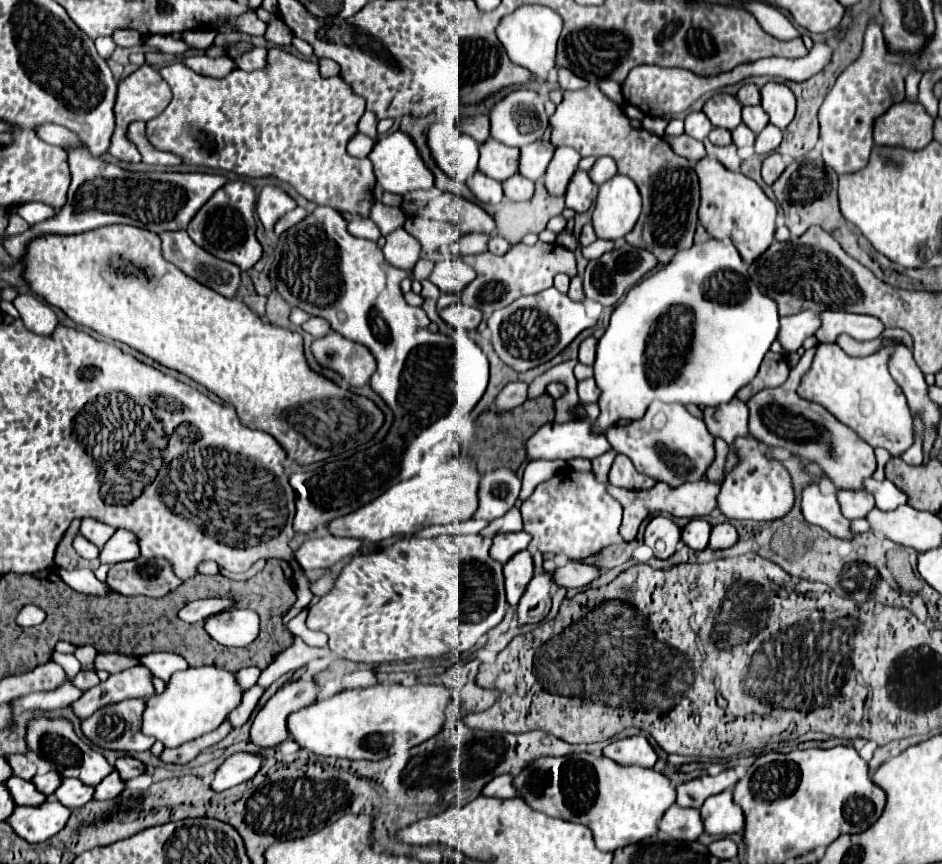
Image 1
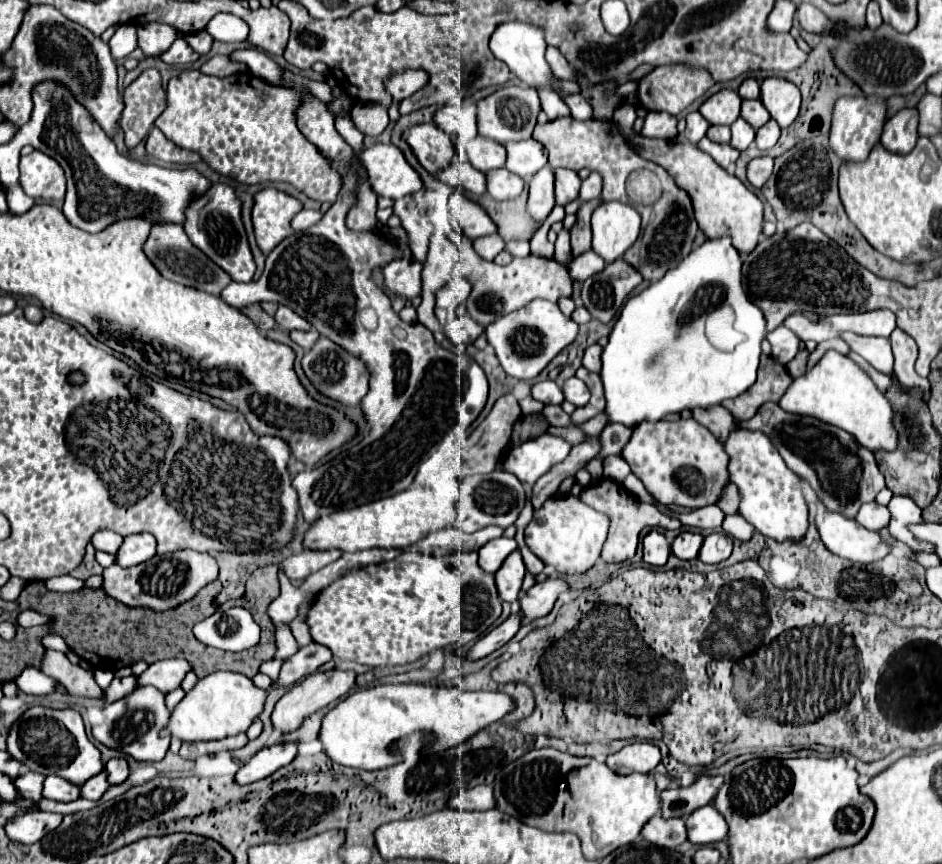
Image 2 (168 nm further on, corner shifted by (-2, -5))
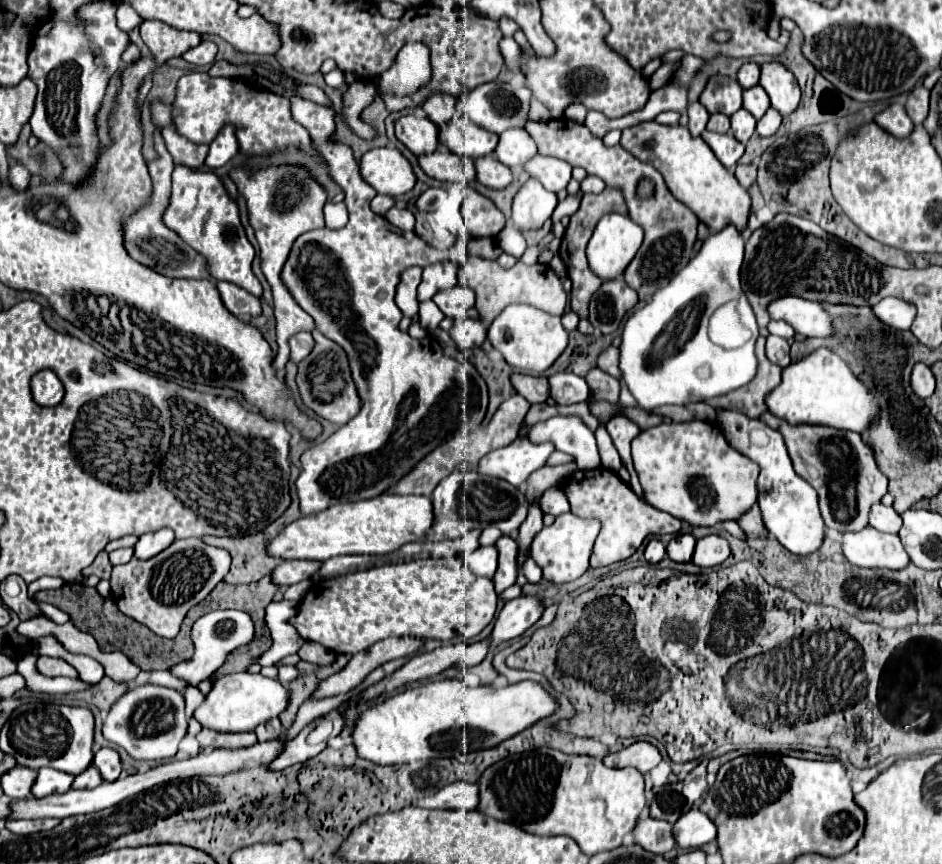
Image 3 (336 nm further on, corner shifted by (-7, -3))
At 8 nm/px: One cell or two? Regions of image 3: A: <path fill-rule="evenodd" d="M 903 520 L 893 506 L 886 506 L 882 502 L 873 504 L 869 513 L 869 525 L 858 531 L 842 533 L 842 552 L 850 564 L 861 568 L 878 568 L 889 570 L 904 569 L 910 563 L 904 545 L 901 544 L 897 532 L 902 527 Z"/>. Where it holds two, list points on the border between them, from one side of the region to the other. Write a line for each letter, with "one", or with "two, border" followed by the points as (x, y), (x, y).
A: two, border (869, 525), (880, 531), (896, 534)

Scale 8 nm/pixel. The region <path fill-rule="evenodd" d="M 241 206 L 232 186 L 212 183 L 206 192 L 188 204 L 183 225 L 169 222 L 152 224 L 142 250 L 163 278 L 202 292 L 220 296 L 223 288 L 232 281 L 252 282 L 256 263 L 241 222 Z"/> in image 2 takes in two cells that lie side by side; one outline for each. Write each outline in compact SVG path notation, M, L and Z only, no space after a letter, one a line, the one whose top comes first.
M212 183L206 192L188 204L183 229L189 240L230 276L231 281L249 283L255 274L256 263L251 255L248 237L241 216L241 201L232 186Z
M169 222L152 224L142 250L150 263L158 269L159 274L176 284L220 296L223 288L232 282L230 276L220 266L217 266L213 260L210 260L199 248L194 246L187 237L182 224Z

